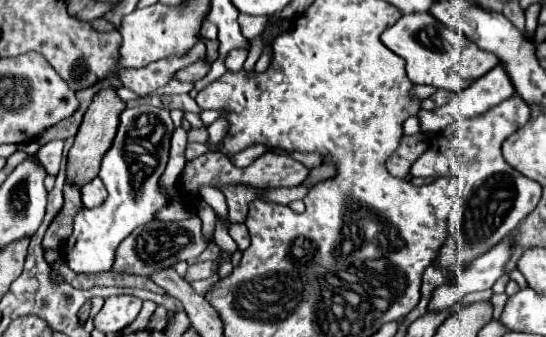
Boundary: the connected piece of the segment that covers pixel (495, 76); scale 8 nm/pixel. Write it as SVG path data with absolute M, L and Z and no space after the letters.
M498 65L480 79L476 79L460 95L454 95L448 105L434 111L418 113L422 131L442 131L446 129L446 125L462 117L478 117L490 111L492 107L500 105L504 97L512 97L512 93L512 81L504 75L502 67Z

